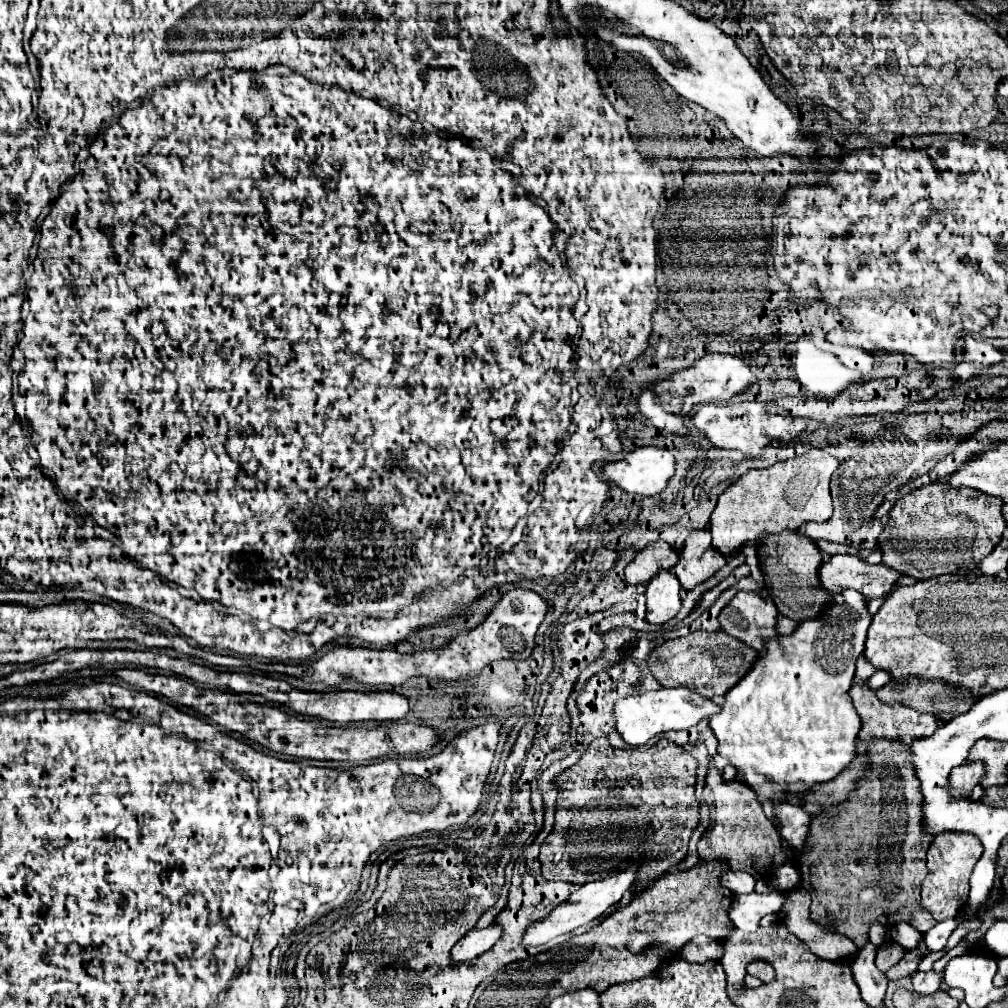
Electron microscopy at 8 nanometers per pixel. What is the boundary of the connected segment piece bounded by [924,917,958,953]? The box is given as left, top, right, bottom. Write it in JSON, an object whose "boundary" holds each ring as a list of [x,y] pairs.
{"boundary":[[[958,917],[946,919],[944,923],[936,923],[930,931],[926,931],[924,933],[924,945],[928,947],[928,951],[930,953],[944,951],[946,949],[946,943],[948,943],[948,937],[956,929],[956,925],[958,925]]]}

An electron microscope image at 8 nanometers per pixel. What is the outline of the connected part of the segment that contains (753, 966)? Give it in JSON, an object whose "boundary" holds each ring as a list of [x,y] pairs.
{"boundary":[[[756,961],[756,963],[750,963],[748,965],[748,973],[752,973],[752,977],[758,977],[762,983],[768,983],[774,979],[774,969],[764,963],[764,961]]]}

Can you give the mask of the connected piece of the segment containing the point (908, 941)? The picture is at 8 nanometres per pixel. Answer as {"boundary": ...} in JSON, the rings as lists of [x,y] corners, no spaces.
{"boundary":[[[898,923],[898,925],[894,925],[894,927],[890,929],[890,937],[892,937],[896,943],[900,943],[906,951],[912,949],[912,947],[916,947],[916,945],[920,943],[920,933],[914,931],[908,923]]]}

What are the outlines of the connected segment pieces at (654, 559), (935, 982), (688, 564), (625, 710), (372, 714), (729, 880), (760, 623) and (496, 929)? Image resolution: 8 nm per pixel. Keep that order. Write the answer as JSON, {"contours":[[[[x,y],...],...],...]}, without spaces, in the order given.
{"contours":[[[[656,543],[652,547],[636,553],[636,559],[626,567],[626,581],[632,585],[646,585],[652,581],[652,575],[660,571],[670,571],[676,565],[678,553],[668,543]]],[[[916,971],[912,975],[912,983],[914,983],[914,991],[920,995],[930,995],[934,991],[940,989],[942,983],[942,975],[938,975],[936,971]]],[[[692,531],[684,549],[680,551],[680,561],[672,569],[678,577],[682,589],[692,591],[696,585],[708,581],[716,571],[726,565],[726,557],[720,555],[710,545],[708,531]]],[[[680,687],[680,689],[662,689],[656,693],[644,693],[644,695],[630,695],[616,701],[614,721],[624,741],[634,747],[640,747],[640,745],[646,745],[656,735],[690,729],[698,725],[702,719],[710,719],[712,715],[716,715],[716,711],[720,711],[720,705],[716,705],[712,699],[706,699],[700,693]]],[[[292,690],[289,694],[288,707],[302,707],[305,715],[314,719],[328,719],[338,723],[350,721],[400,721],[408,713],[408,699],[396,693],[356,693],[356,691],[338,691],[338,693],[313,693]]],[[[724,871],[722,885],[728,887],[732,893],[752,893],[756,879],[744,871]]],[[[740,591],[732,599],[732,605],[728,605],[718,617],[728,635],[744,641],[756,651],[764,651],[764,639],[776,639],[776,619],[778,609],[770,599],[744,591]]],[[[490,925],[486,929],[472,929],[466,937],[462,937],[454,945],[452,959],[470,961],[470,959],[486,953],[500,937],[502,937],[502,927],[500,925]]]]}

